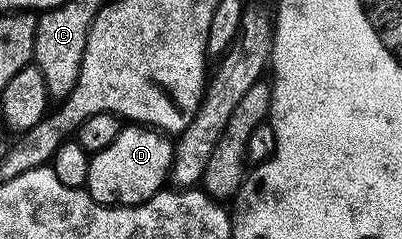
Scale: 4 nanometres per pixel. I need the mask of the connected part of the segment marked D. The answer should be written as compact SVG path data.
M143 125L125 126L110 149L92 156L86 190L103 207L140 207L169 186L175 160L176 148L167 134Z

